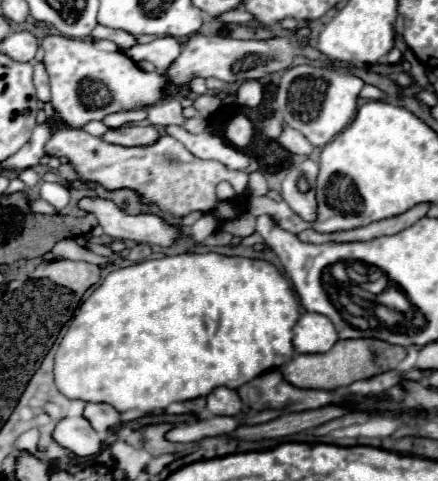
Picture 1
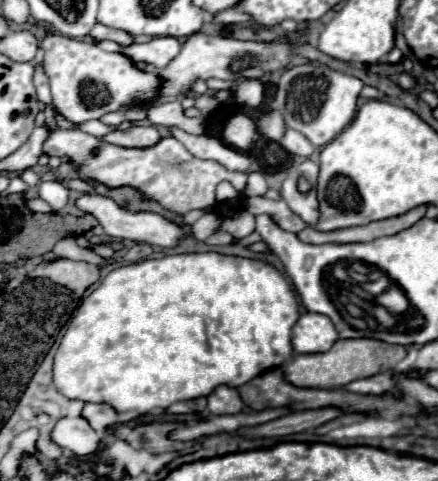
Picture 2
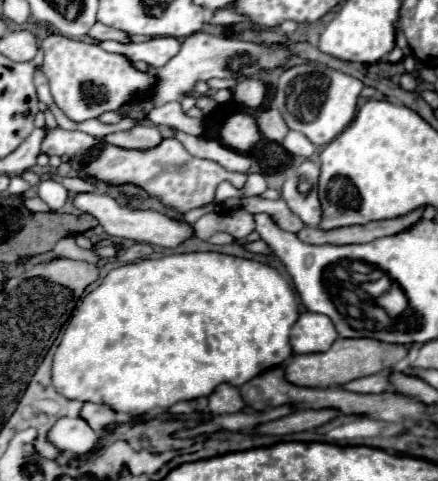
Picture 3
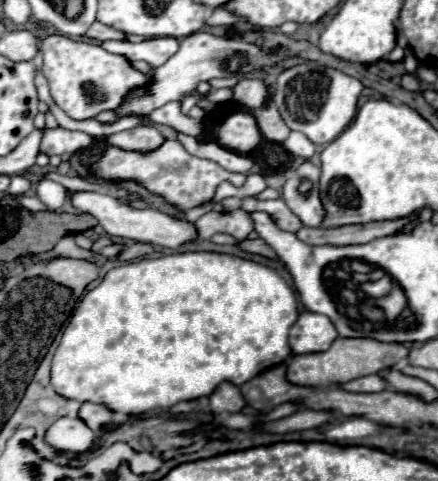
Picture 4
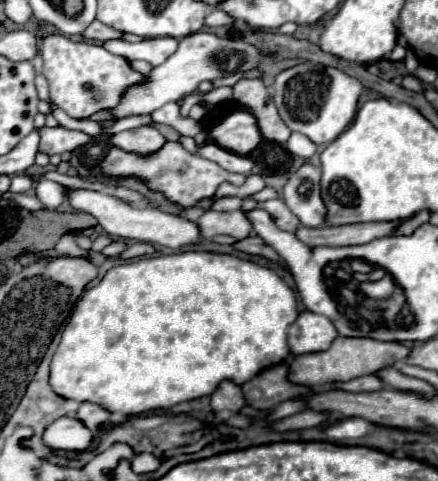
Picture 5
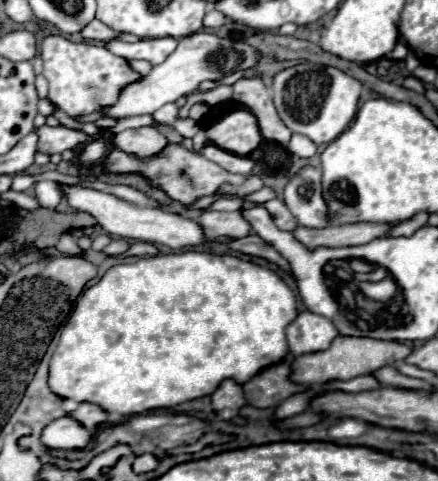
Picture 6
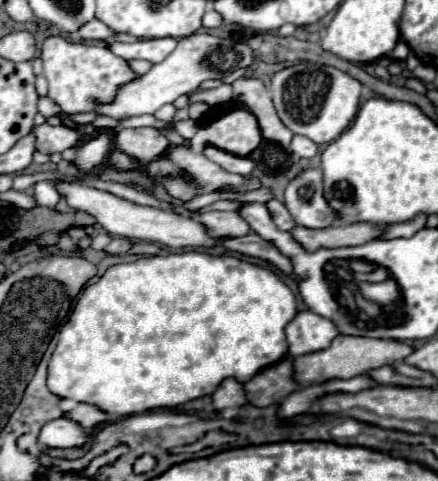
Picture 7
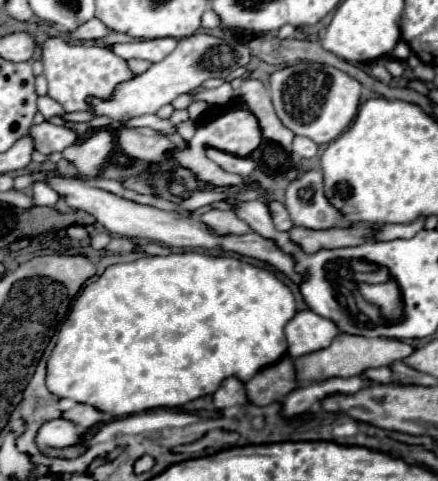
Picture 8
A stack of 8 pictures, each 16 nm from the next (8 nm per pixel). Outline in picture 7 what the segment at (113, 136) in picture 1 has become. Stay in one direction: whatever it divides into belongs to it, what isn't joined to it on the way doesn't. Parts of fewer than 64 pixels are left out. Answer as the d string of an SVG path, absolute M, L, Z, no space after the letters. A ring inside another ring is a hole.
M134 128L134 130L122 130L116 134L114 144L118 150L126 152L132 158L152 162L160 160L164 152L172 146L170 140L154 130L154 128Z

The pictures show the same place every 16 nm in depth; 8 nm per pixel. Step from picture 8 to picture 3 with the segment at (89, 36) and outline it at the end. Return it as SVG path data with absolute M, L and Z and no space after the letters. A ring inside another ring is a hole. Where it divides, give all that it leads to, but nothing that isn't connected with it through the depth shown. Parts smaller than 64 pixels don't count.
M96 22L90 30L88 30L88 36L102 42L102 40L118 40L118 42L130 42L126 32L120 32L116 28L110 28L110 26L104 26L100 22Z

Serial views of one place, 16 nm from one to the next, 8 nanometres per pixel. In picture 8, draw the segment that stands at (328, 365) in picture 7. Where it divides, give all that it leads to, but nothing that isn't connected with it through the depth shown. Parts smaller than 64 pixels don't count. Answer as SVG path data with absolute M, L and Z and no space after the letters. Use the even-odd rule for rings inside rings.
M338 334L336 340L324 350L300 356L294 360L298 380L310 380L310 382L322 382L334 376L350 378L362 374L366 368L378 368L378 366L390 366L396 360L404 360L410 356L414 348L402 340L394 338L366 338L366 336L352 336L352 334Z

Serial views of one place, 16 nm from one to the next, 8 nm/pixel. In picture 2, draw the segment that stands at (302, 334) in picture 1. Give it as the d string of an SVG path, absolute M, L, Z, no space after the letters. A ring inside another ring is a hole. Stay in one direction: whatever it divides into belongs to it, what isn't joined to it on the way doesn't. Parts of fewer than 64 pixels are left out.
M304 312L292 326L292 348L298 354L326 352L338 340L332 320L324 314Z

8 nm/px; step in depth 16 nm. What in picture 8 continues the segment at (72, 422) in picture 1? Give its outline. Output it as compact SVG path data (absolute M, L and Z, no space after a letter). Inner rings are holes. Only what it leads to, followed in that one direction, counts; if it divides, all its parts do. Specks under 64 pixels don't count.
M64 418L44 422L36 434L38 446L64 448L64 446L72 446L72 444L80 444L80 442L84 442L84 434L72 422L68 422Z

